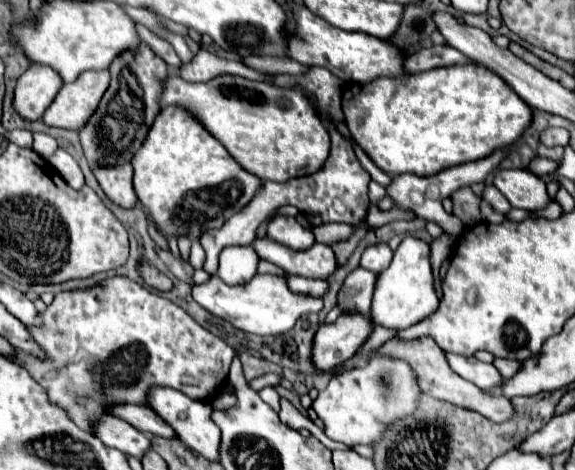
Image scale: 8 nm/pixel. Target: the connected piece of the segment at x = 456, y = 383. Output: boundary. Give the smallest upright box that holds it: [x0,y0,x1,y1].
[377,337,515,423]

